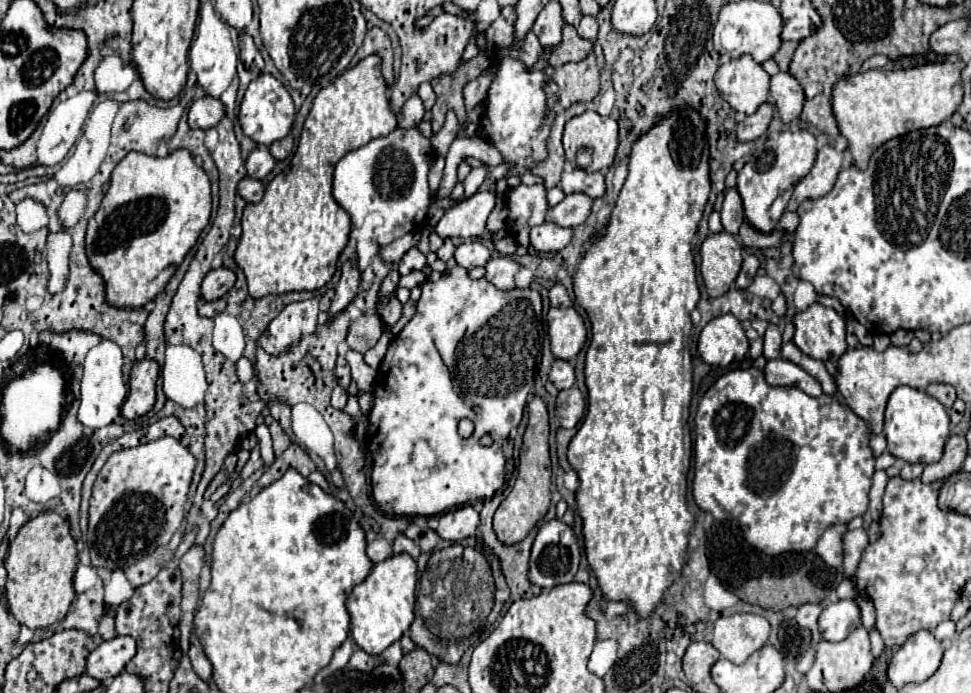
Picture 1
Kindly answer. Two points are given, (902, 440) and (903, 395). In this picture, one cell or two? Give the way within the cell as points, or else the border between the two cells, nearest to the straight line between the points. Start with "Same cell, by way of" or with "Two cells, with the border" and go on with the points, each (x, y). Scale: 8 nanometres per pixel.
Same cell, by way of (905, 428)

